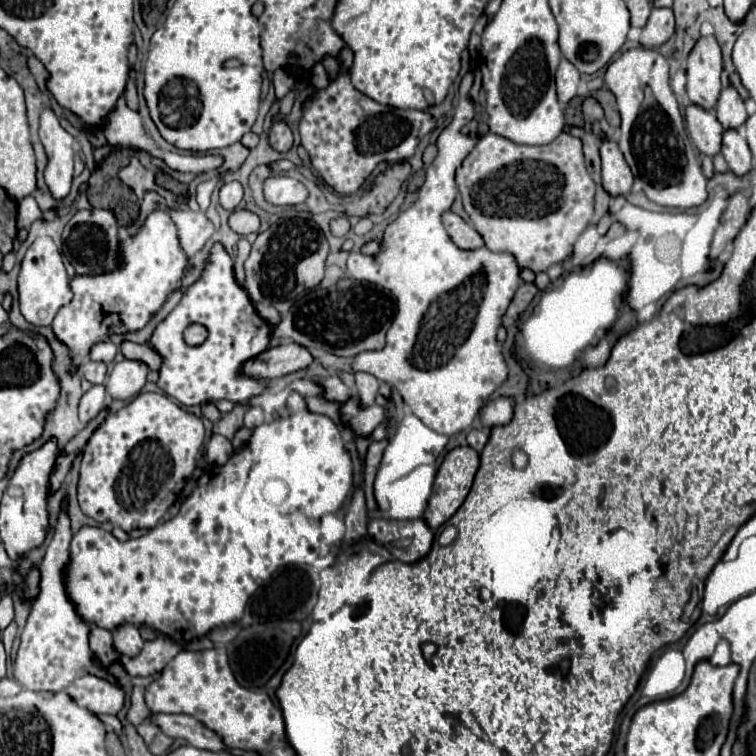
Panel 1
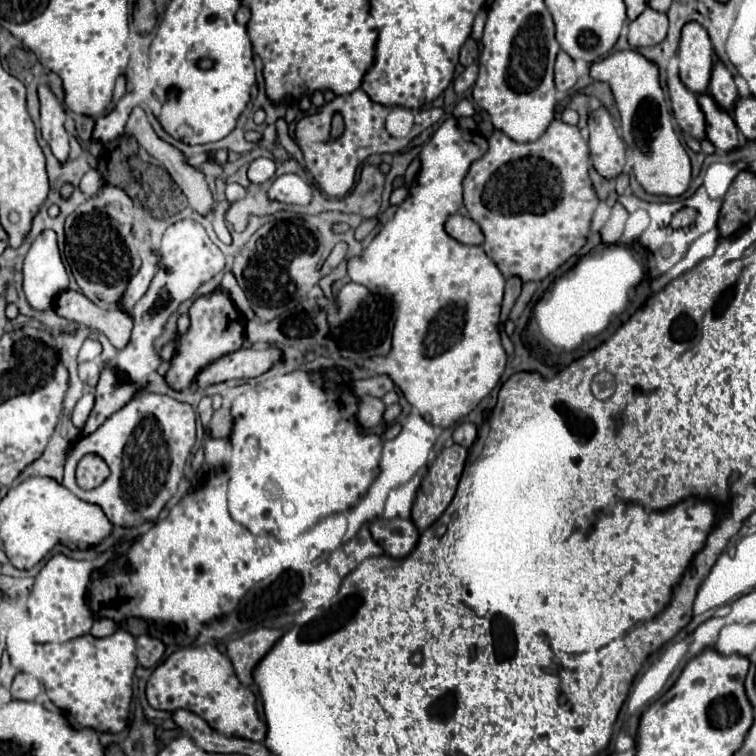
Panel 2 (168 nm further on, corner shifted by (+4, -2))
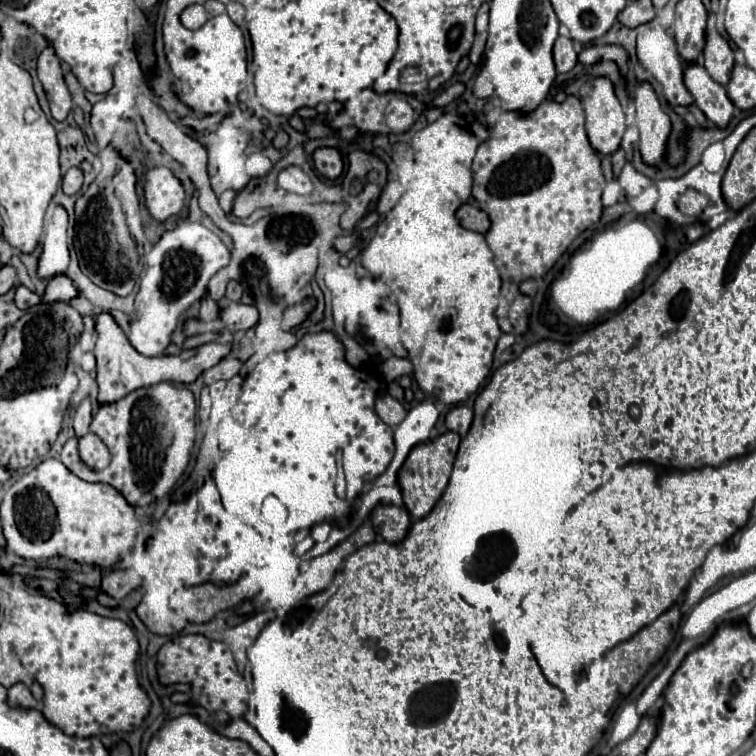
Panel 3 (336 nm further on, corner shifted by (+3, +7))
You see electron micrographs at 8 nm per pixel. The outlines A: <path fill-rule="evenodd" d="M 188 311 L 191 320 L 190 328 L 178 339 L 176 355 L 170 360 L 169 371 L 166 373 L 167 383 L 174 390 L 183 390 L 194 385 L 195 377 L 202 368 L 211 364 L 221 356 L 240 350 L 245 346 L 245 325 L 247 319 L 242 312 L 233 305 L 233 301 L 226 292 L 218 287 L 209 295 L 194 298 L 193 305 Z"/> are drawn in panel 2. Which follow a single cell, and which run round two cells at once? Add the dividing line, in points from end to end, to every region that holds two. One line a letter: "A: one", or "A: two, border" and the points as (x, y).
A: one

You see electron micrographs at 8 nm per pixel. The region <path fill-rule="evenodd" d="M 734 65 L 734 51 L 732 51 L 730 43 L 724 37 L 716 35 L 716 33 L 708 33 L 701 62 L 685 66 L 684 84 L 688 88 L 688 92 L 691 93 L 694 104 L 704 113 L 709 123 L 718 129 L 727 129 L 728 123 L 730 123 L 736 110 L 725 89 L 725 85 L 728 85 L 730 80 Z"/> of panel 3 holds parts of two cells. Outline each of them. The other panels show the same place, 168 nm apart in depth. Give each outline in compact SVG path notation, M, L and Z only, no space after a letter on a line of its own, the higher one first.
M708 33L701 62L716 83L728 85L732 68L735 65L734 51L724 37L716 33Z
M702 62L685 66L684 84L694 99L694 104L704 113L709 123L718 129L727 129L735 113L725 86L716 83Z

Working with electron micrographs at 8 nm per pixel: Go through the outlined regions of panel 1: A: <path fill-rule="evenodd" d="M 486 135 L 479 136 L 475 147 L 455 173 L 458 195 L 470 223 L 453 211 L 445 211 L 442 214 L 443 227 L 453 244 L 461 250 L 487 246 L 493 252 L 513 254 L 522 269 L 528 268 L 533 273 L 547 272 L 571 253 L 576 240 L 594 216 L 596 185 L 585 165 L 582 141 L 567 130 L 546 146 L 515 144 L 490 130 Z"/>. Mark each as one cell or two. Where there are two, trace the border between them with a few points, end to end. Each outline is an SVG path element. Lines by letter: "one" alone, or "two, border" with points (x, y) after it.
A: two, border (470, 222), (479, 234), (484, 245)

